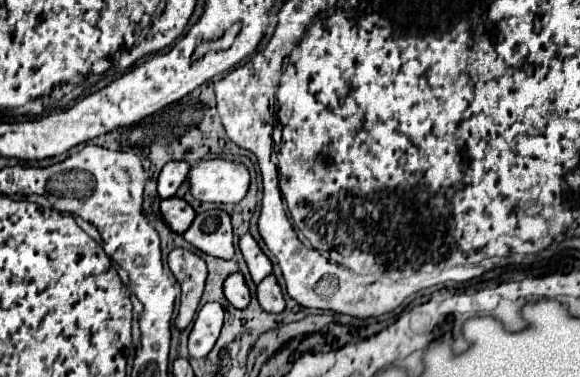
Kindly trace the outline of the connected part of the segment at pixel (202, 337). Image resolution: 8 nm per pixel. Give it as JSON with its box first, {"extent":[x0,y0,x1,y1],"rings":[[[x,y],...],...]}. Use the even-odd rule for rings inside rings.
{"extent":[189,303,223,359],"rings":[[[205,303],[195,321],[193,321],[193,329],[189,333],[189,355],[195,359],[205,357],[221,331],[223,325],[223,307],[219,303]]]}

